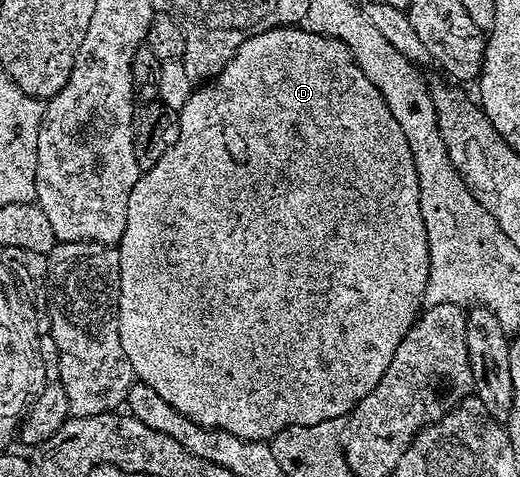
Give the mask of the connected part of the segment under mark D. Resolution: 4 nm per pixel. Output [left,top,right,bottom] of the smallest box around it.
[118,26,430,442]

